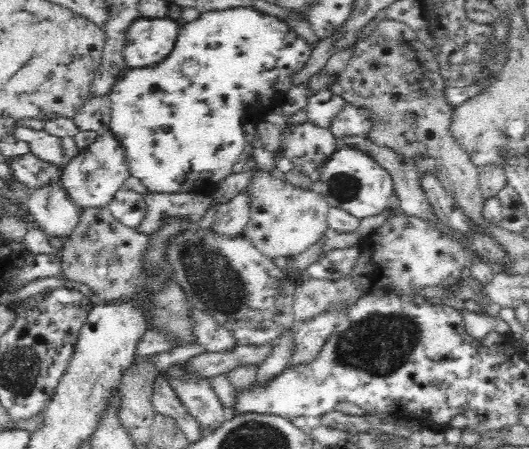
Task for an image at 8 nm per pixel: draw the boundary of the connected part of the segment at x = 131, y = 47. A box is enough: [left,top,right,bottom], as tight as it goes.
[124,18,180,68]

